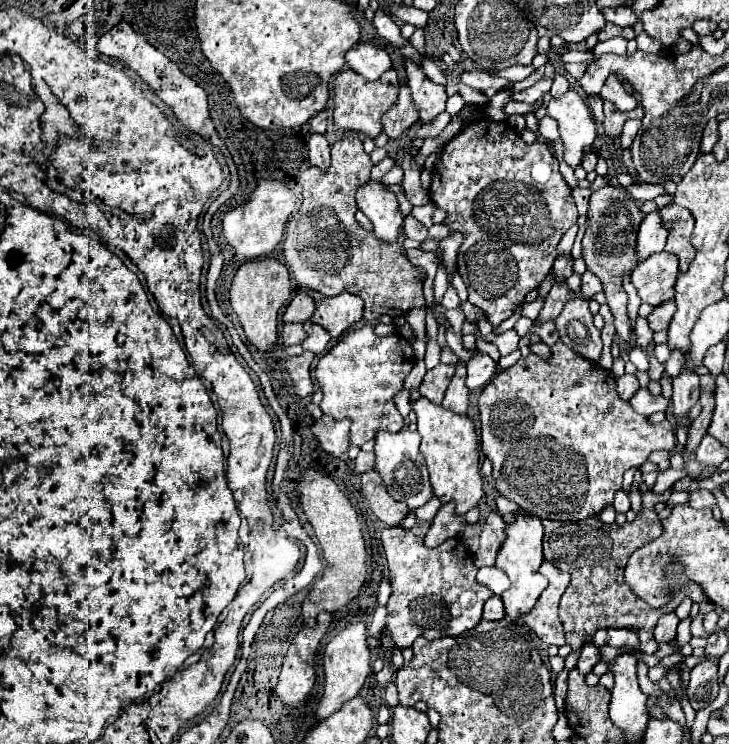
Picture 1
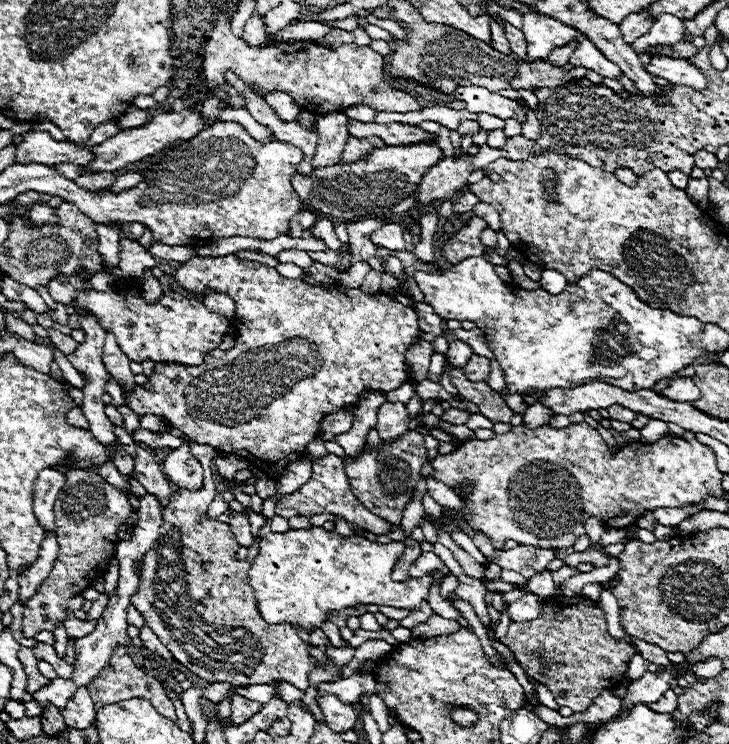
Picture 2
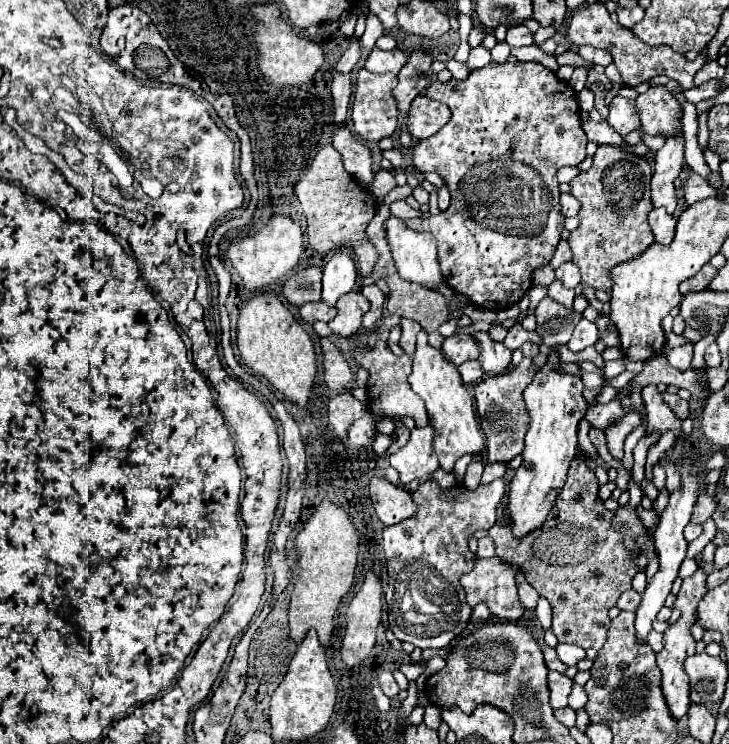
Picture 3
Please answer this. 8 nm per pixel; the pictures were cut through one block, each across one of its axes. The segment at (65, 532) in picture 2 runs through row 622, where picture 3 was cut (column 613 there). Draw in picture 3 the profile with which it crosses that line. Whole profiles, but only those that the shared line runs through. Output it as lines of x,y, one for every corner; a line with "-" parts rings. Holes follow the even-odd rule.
592,4
592,6
582,6
574,12
574,16
570,18
570,26
568,26
568,38
576,44
588,44
594,48
602,48
608,50
614,58
616,68
622,74
622,80
626,86
638,86
642,82
648,82
654,76
666,74
670,80
676,80
682,88
692,88
694,82
694,74
706,64
706,54
698,54
698,58
694,62
686,60
684,54
678,54
674,50
670,50
668,46
646,46
642,40
638,40
634,36
632,30
612,22
610,12
606,10
604,4

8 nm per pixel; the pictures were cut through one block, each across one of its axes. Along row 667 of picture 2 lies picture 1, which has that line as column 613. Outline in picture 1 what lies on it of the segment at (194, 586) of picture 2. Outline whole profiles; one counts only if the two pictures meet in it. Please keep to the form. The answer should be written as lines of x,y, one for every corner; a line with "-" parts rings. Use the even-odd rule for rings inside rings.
604,186
590,196
590,206
588,206
588,226
586,234
582,238
582,258
588,266
590,272
594,272
606,294
606,302
612,308
614,314
614,326
618,336
622,336
626,342
632,334
628,316
626,316
626,292
622,288
622,280
626,274
630,274
636,268
634,262
634,246
636,246
636,236
638,236
638,226
642,222
642,208
640,204
626,192
624,186

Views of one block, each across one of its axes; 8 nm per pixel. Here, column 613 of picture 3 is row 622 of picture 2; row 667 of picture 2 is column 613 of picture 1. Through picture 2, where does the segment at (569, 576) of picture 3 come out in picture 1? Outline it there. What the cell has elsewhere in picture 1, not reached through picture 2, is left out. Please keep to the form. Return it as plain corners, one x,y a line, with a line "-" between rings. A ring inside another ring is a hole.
668,488
662,494
654,494
652,490
642,494
642,510
638,512
634,522
624,522
622,526
612,522
610,526
594,514
594,518
586,518
586,522
558,522
544,520
544,558
554,562
560,570
570,572
570,586
566,588
560,600
560,620
566,634
566,644
576,652
582,644
596,634
598,628
626,628
626,630
654,630
656,620
676,608
668,604
662,608
652,608
642,602
624,582
624,566
630,554
648,544
650,540
662,534
662,520
658,518
654,504
666,502
672,494

